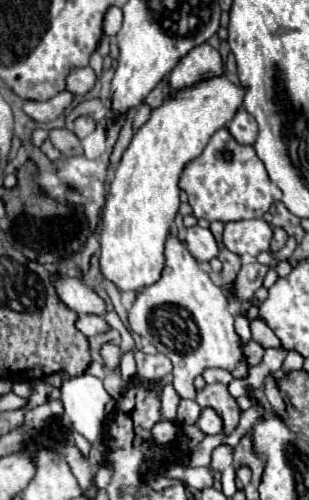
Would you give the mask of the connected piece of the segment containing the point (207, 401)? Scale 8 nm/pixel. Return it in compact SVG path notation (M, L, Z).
M206 384L202 392L198 392L196 402L202 408L214 408L222 418L222 434L232 434L240 422L242 410L236 404L236 398L228 392L226 384Z

